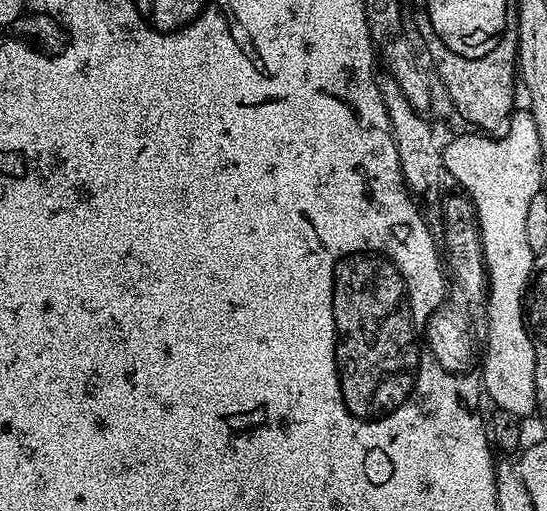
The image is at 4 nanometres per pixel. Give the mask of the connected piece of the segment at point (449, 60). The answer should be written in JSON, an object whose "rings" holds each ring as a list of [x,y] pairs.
{"rings":[[[427,19],[420,20],[418,25],[418,35],[424,45],[425,51],[432,59],[438,76],[439,84],[444,86],[448,93],[448,98],[452,101],[452,106],[460,112],[461,122],[468,121],[473,130],[479,131],[489,137],[501,137],[506,135],[506,131],[512,122],[512,115],[517,108],[516,93],[518,97],[518,70],[516,67],[516,58],[508,57],[508,53],[500,53],[500,49],[494,49],[486,55],[478,55],[477,57],[463,57],[454,51],[450,51],[450,47],[446,47],[446,43],[442,43],[432,25]]]}

